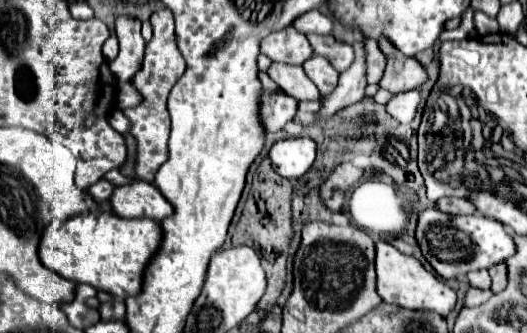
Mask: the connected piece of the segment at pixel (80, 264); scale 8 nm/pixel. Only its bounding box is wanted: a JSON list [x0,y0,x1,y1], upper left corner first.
[39,209,161,299]

